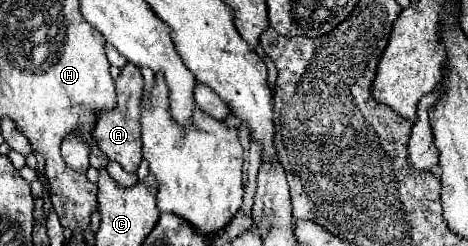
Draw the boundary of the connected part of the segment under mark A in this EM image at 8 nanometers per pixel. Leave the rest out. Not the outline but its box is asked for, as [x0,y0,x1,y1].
[90,63,142,173]

